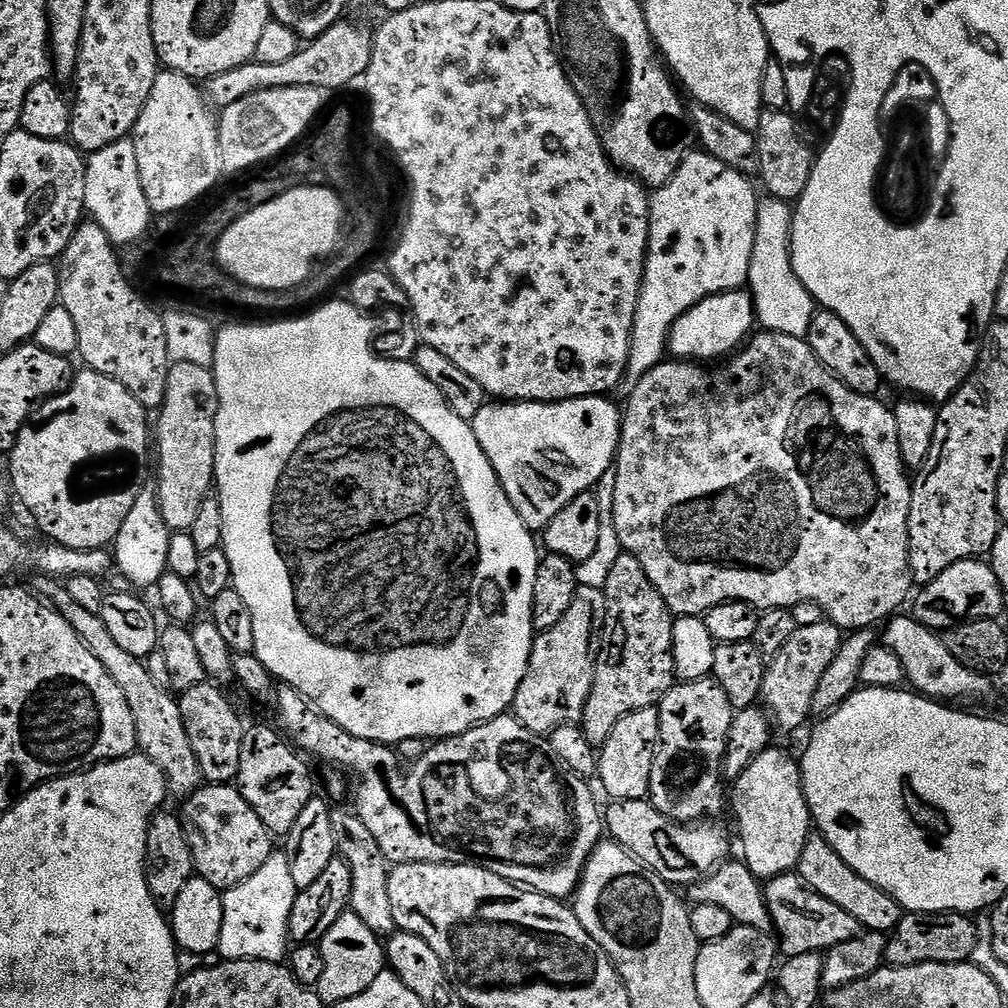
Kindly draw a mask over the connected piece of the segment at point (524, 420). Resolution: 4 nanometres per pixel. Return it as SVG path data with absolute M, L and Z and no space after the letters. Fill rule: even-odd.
M583 396L582 398L574 398L573 400L558 400L555 402L488 402L485 403L482 410L478 410L478 414L470 423L474 434L478 438L478 442L482 446L482 450L486 454L486 458L490 458L490 462L498 474L500 485L506 490L510 502L516 507L517 514L524 519L525 524L529 528L543 530L554 518L554 514L558 514L558 510L562 510L562 506L574 502L574 498L578 498L578 494L592 492L602 474L605 473L606 468L614 464L616 447L620 445L622 412L619 407L615 408L608 401L608 398L604 396Z

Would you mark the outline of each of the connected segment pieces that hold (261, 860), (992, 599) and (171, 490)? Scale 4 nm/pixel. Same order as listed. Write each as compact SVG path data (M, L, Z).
M205 783L194 795L187 797L183 804L184 833L190 846L192 866L195 875L210 882L210 886L221 890L238 886L242 882L246 882L246 878L250 878L250 874L258 874L258 870L262 870L262 866L266 863L266 858L272 856L274 837L262 822L262 818L258 818L258 814L254 814L250 802L246 802L246 798L242 798L239 787L232 784Z
M980 558L954 562L950 570L942 570L942 574L934 578L934 582L923 585L915 596L915 620L933 630L947 630L969 620L994 620L1006 608L1006 601L1002 598L998 578L994 578L991 563Z
M178 362L168 369L166 398L154 420L156 498L162 522L173 533L191 533L198 509L216 479L216 415L218 386L211 368Z

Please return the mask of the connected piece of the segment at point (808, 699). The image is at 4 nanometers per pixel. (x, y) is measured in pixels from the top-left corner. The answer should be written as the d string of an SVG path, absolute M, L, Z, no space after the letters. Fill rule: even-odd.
M825 618L814 622L814 626L796 627L786 646L767 661L760 694L763 707L779 731L781 728L784 732L796 732L810 720L818 681L826 674L830 662L834 662L841 639L842 629Z

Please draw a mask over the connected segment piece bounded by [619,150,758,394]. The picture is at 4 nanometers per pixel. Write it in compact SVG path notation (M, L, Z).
M693 150L684 157L684 161L678 166L678 170L661 188L655 189L651 193L648 202L648 217L650 218L650 230L648 231L648 249L644 259L644 281L642 290L638 298L638 310L634 314L634 326L632 327L632 341L630 342L630 358L628 359L628 371L624 373L624 378L620 382L619 391L627 394L631 392L632 387L646 375L654 366L658 366L665 359L668 352L668 331L678 322L686 310L690 310L698 302L702 302L708 296L717 296L723 292L734 292L743 289L748 282L750 274L750 258L754 254L754 234L756 233L756 205L758 195L756 188L752 185L753 181L749 177L742 175L738 170L730 170L726 162L718 162L710 153L703 150Z

